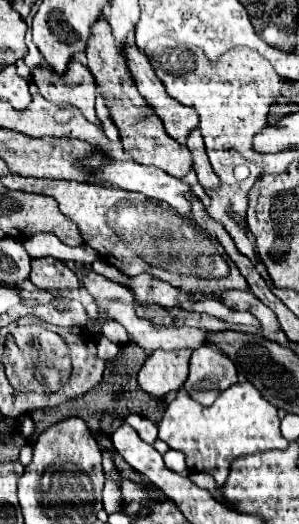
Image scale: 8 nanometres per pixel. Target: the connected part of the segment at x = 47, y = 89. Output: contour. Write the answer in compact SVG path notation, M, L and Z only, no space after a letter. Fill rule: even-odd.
M71 59L65 75L57 75L47 67L37 69L33 75L33 83L39 87L39 93L47 101L73 105L89 123L97 125L99 129L103 127L101 119L95 113L97 81L91 71L87 71L87 67L81 65L77 59Z

